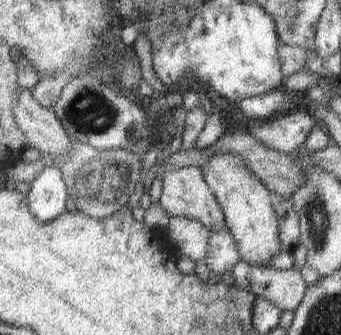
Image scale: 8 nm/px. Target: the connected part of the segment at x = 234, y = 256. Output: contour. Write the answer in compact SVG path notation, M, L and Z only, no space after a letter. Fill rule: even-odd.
M229 228L211 230L207 250L208 257L205 262L219 275L233 272L238 262L242 261L241 253Z

